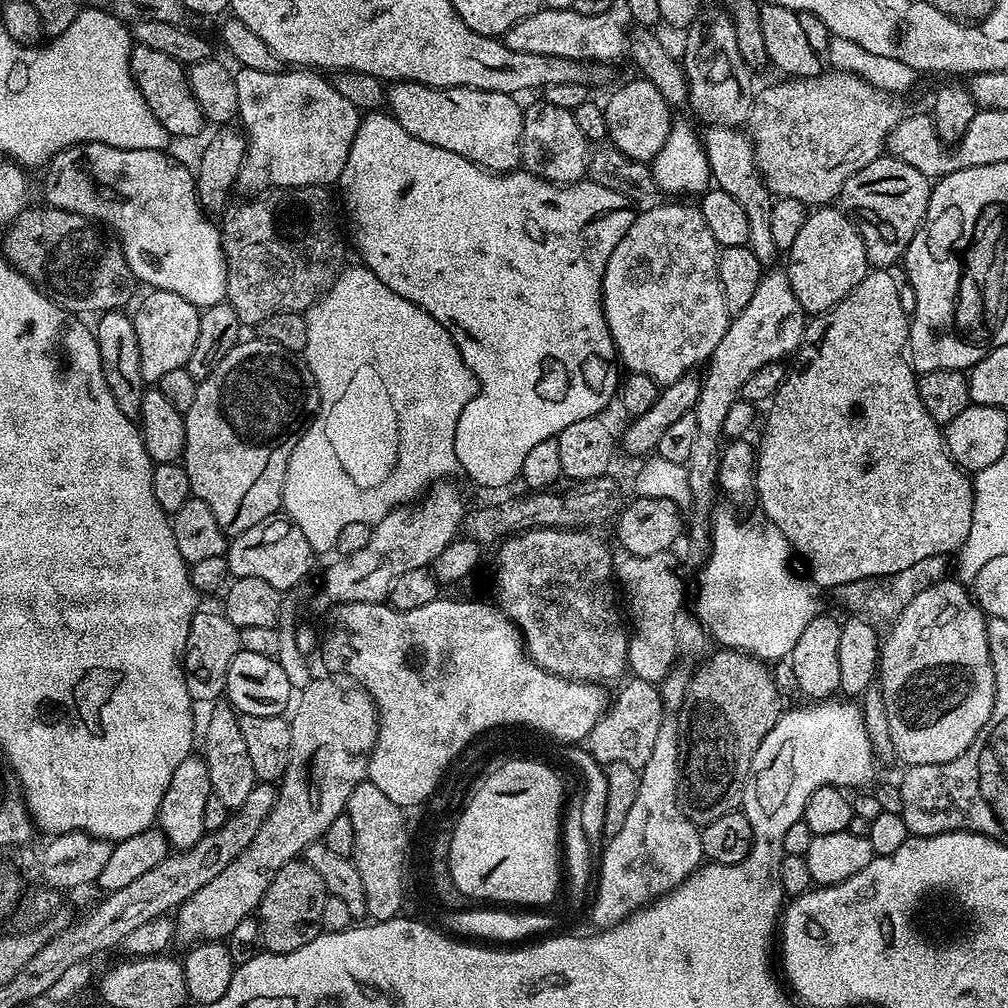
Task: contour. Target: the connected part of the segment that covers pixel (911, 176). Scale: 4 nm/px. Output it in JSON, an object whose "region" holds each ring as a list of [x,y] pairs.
{"region":[[[887,154],[878,157],[870,166],[862,166],[842,186],[838,204],[860,231],[866,246],[869,265],[892,266],[910,246],[914,234],[924,222],[933,185],[914,166],[895,160]]]}

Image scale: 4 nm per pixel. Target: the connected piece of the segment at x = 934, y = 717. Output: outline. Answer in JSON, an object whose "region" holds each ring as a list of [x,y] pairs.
{"region":[[[944,579],[923,590],[902,610],[880,645],[878,685],[886,702],[894,750],[901,761],[905,760],[905,765],[945,764],[958,758],[974,742],[978,730],[986,726],[994,710],[996,687],[994,666],[990,662],[988,620],[963,583]]]}

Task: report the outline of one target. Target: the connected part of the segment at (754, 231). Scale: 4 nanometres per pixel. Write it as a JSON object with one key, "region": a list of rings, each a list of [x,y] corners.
{"region":[[[712,126],[707,130],[708,133],[703,133],[702,143],[715,187],[726,190],[726,194],[730,194],[730,198],[734,198],[742,206],[742,210],[746,210],[746,219],[750,221],[747,247],[752,249],[761,266],[775,265],[778,250],[774,246],[773,236],[770,235],[770,210],[774,197],[760,176],[751,139],[736,126]]]}

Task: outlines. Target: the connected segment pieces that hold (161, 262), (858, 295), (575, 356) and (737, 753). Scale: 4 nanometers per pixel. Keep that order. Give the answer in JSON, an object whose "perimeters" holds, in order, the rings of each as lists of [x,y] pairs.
{"perimeters":[[[[74,144],[52,157],[43,169],[44,196],[48,199],[45,201],[51,207],[89,216],[107,226],[118,237],[126,262],[139,283],[141,280],[157,292],[178,294],[178,298],[186,298],[186,302],[203,310],[225,303],[228,295],[228,262],[224,259],[222,232],[208,221],[211,219],[200,206],[193,169],[179,164],[168,154],[164,150],[122,150],[105,144]]],[[[888,270],[869,271],[862,282],[842,303],[834,305],[828,312],[819,313],[809,319],[806,324],[806,339],[800,345],[787,369],[784,384],[770,401],[772,409],[768,412],[768,421],[764,424],[764,437],[758,443],[756,454],[756,482],[754,496],[760,499],[760,508],[764,511],[763,519],[772,524],[792,545],[795,555],[808,563],[810,579],[817,589],[835,590],[840,584],[854,582],[855,579],[875,576],[881,570],[891,569],[905,563],[908,548],[912,551],[913,561],[927,556],[931,544],[944,544],[947,540],[956,540],[957,545],[966,542],[966,534],[970,534],[970,518],[972,517],[972,480],[948,453],[945,433],[941,425],[926,414],[926,406],[922,406],[922,398],[916,385],[918,376],[914,371],[906,349],[909,347],[908,330],[910,312],[904,308],[904,300],[900,297],[900,288]]],[[[384,110],[369,112],[361,119],[338,188],[344,191],[344,204],[356,227],[356,248],[364,259],[361,260],[363,267],[386,282],[394,294],[414,302],[446,328],[454,338],[466,366],[470,366],[476,375],[480,392],[470,398],[470,402],[466,402],[462,418],[458,418],[458,426],[454,430],[454,454],[459,471],[464,471],[478,487],[504,488],[507,484],[517,483],[522,462],[526,462],[526,454],[530,454],[531,448],[538,446],[538,442],[559,436],[562,430],[566,430],[566,426],[582,422],[582,418],[600,416],[603,408],[611,400],[613,403],[617,399],[622,368],[618,363],[616,344],[604,317],[604,275],[606,262],[610,262],[610,254],[614,254],[614,246],[622,242],[626,230],[630,230],[638,215],[637,209],[629,204],[625,196],[614,190],[606,190],[606,186],[598,186],[587,178],[578,184],[552,184],[527,170],[490,172],[462,158],[462,154],[454,154],[454,150],[442,150],[442,146],[430,146],[430,142],[414,138],[414,134],[402,130],[398,121]]],[[[719,650],[697,672],[691,673],[688,689],[678,713],[680,721],[680,781],[676,787],[676,797],[686,818],[697,826],[714,822],[722,814],[730,814],[741,807],[749,783],[748,772],[753,771],[752,759],[766,734],[778,722],[782,711],[780,688],[772,677],[765,661],[739,650]]]]}

